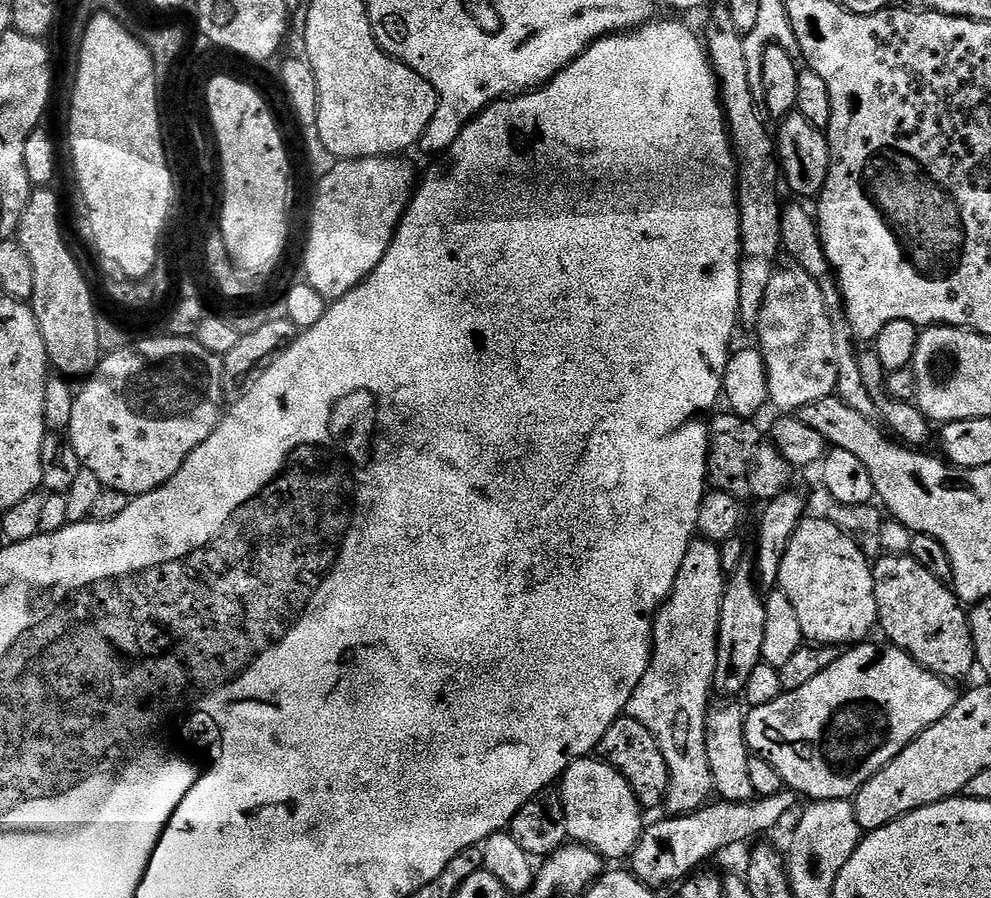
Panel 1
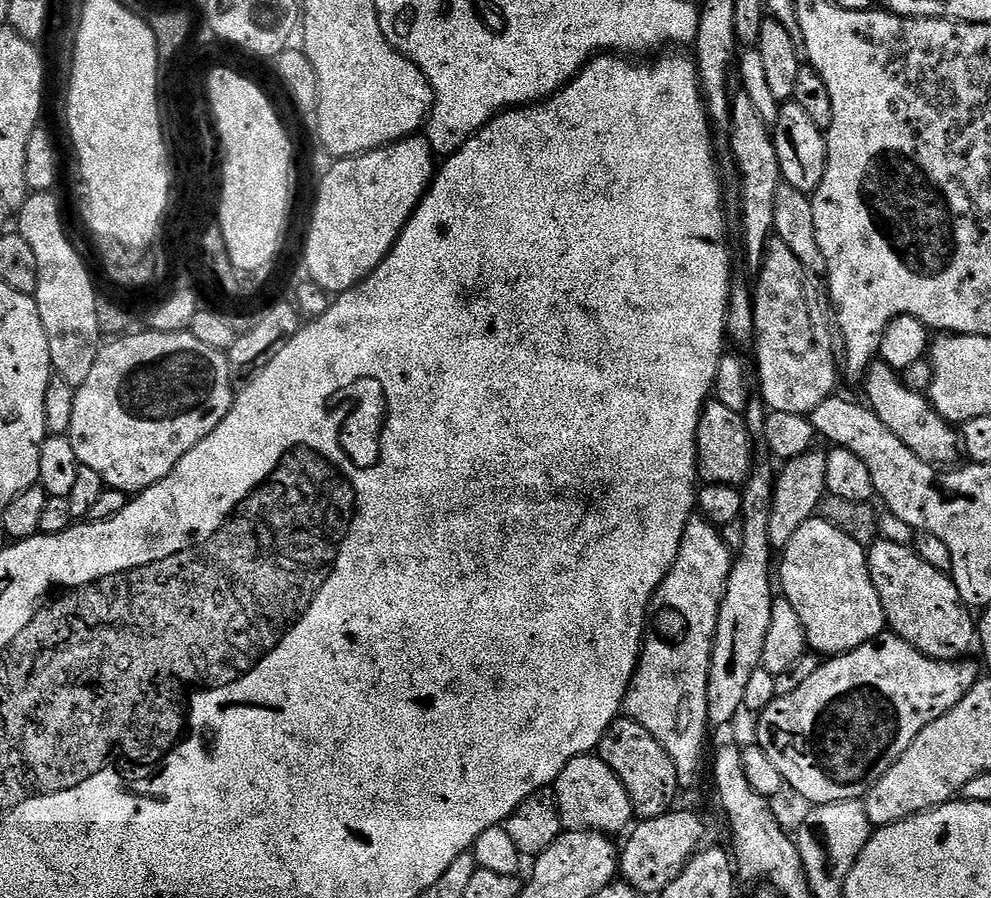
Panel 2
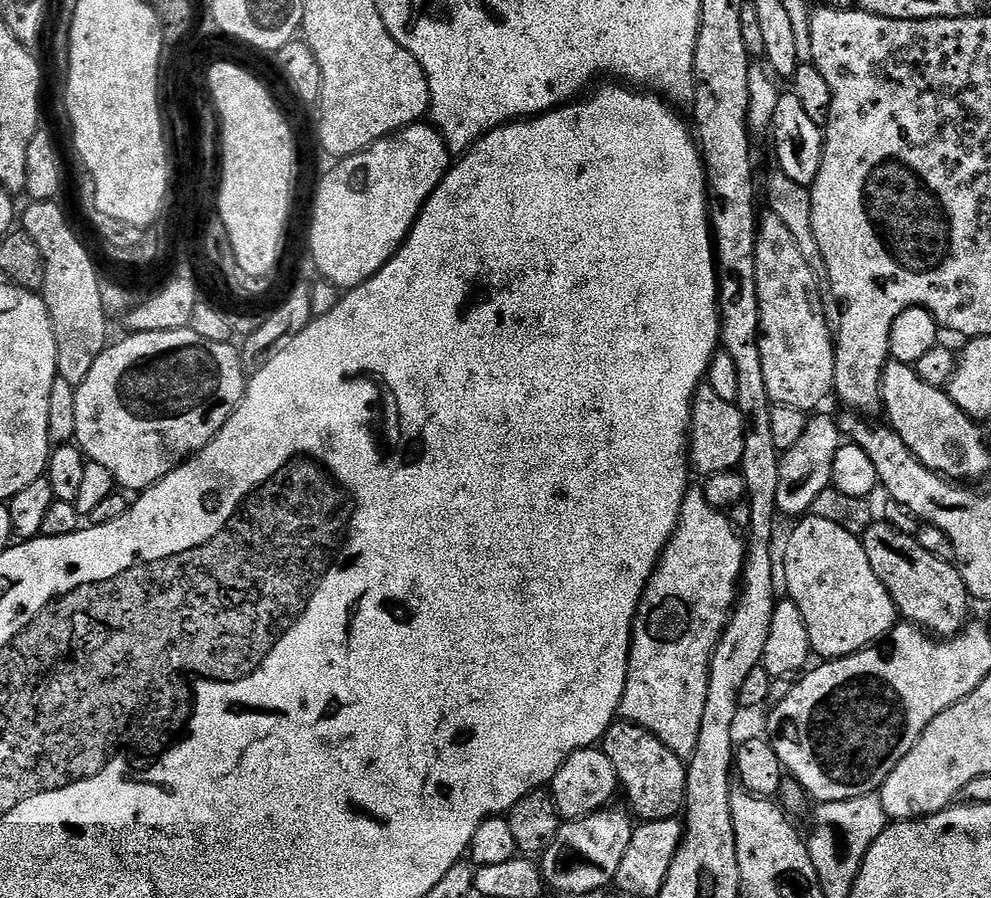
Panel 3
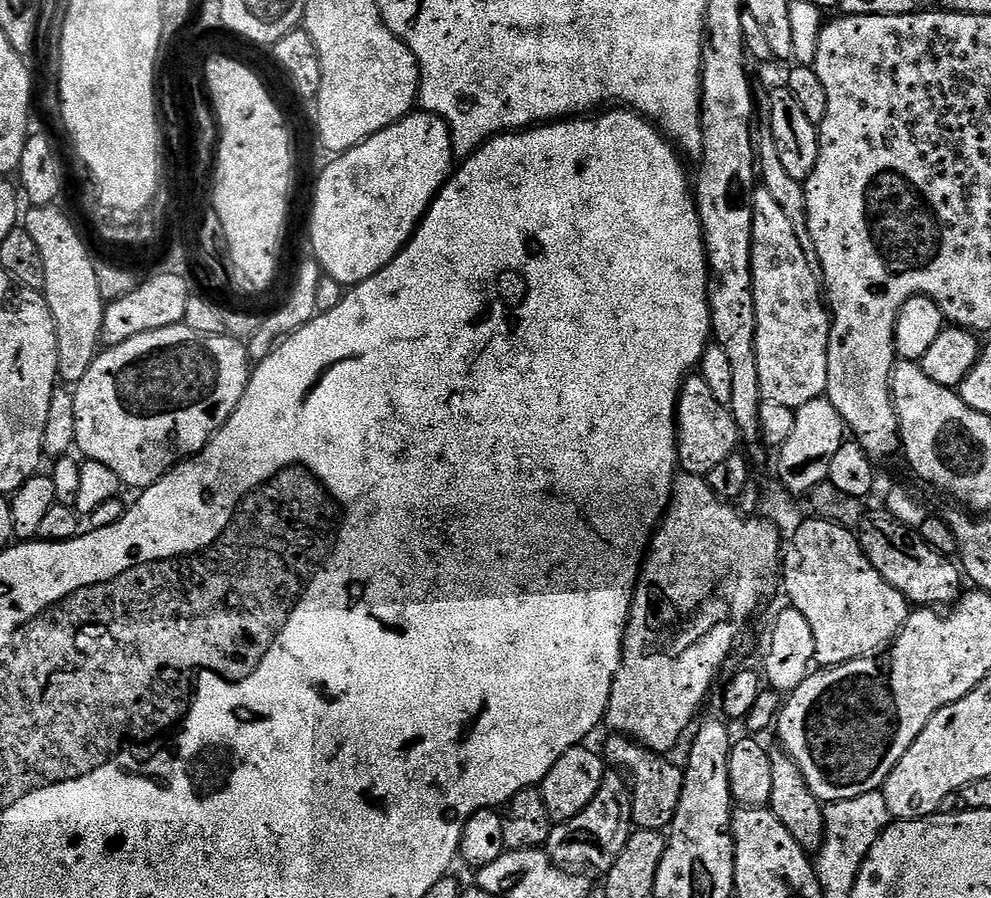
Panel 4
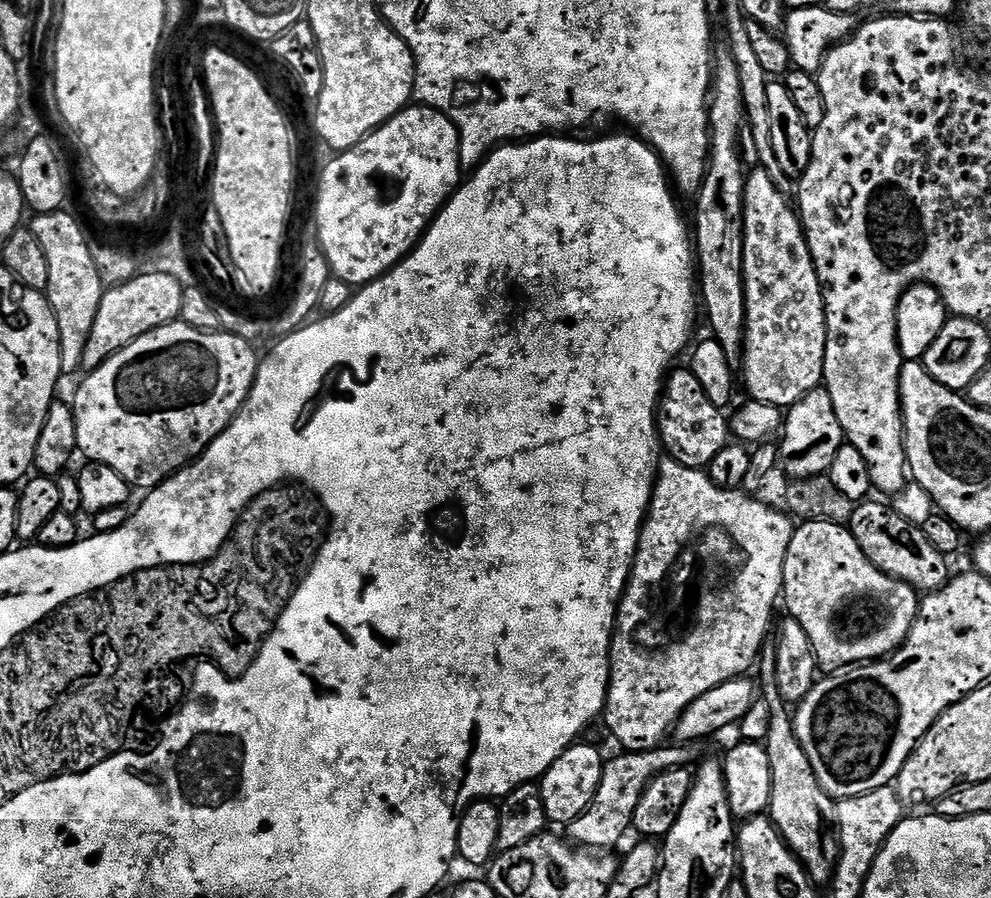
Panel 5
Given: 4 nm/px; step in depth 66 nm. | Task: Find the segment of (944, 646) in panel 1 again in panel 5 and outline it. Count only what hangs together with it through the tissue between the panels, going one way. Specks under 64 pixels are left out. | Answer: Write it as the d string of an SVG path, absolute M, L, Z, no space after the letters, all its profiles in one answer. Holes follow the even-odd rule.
M869 498L857 503L852 509L850 531L862 554L866 554L868 561L878 570L906 582L917 593L938 591L950 579L949 561L938 550L934 550L921 525L912 524L896 512L891 503L884 503L886 504L879 504L875 498Z

